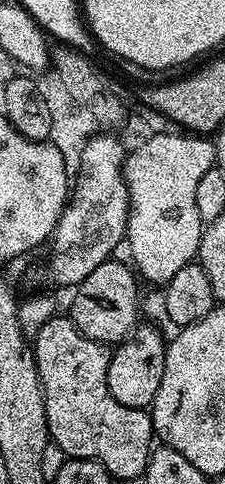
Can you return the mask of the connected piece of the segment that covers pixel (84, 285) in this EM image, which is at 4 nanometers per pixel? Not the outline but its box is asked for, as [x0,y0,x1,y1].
[70,260,140,344]

